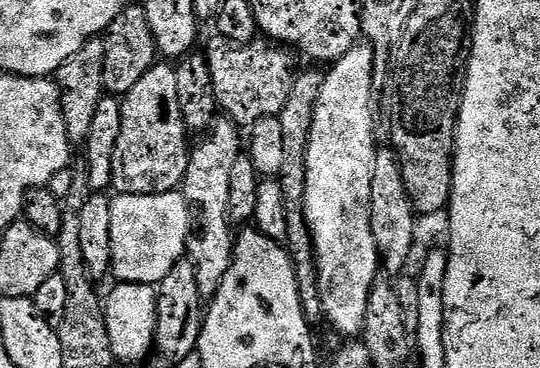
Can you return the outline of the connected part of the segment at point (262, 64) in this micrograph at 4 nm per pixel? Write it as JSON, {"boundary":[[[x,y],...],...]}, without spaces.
{"boundary":[[[215,34],[203,49],[211,70],[218,109],[245,130],[252,129],[255,122],[279,116],[287,103],[295,77],[293,60],[288,56],[290,53],[284,47],[274,46],[269,42],[261,43],[237,45]]]}

